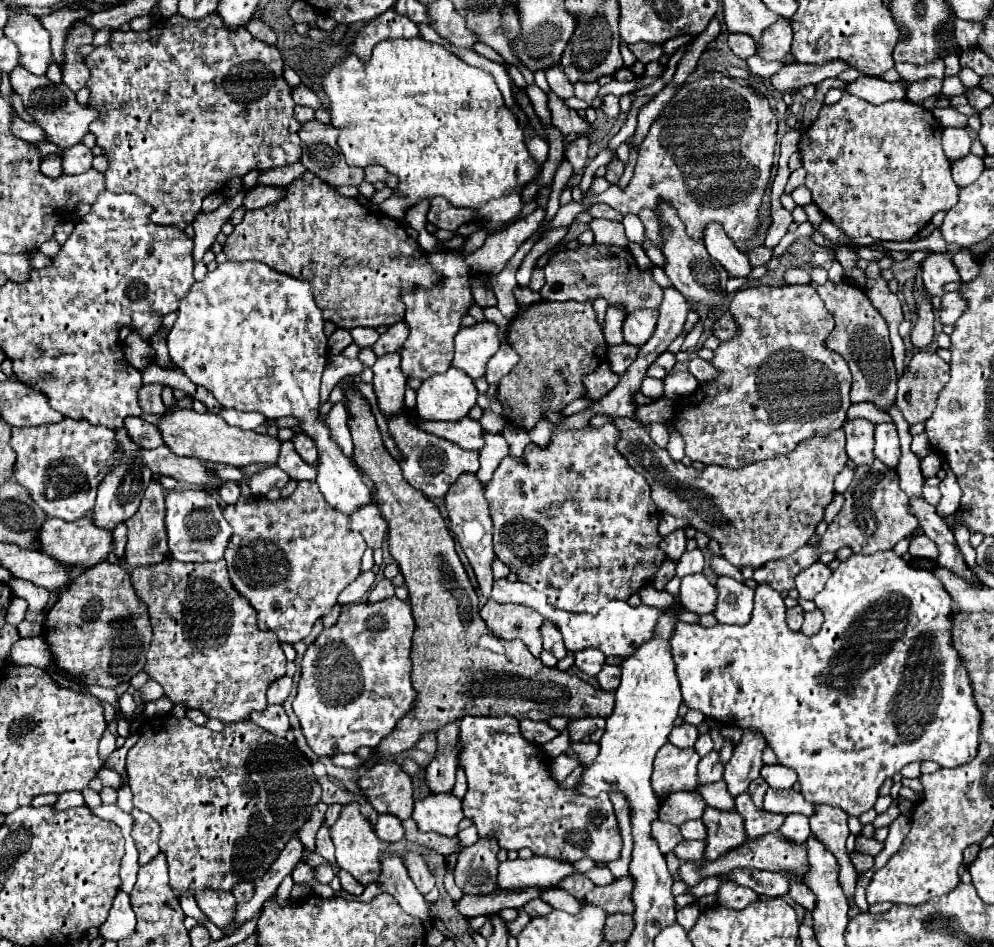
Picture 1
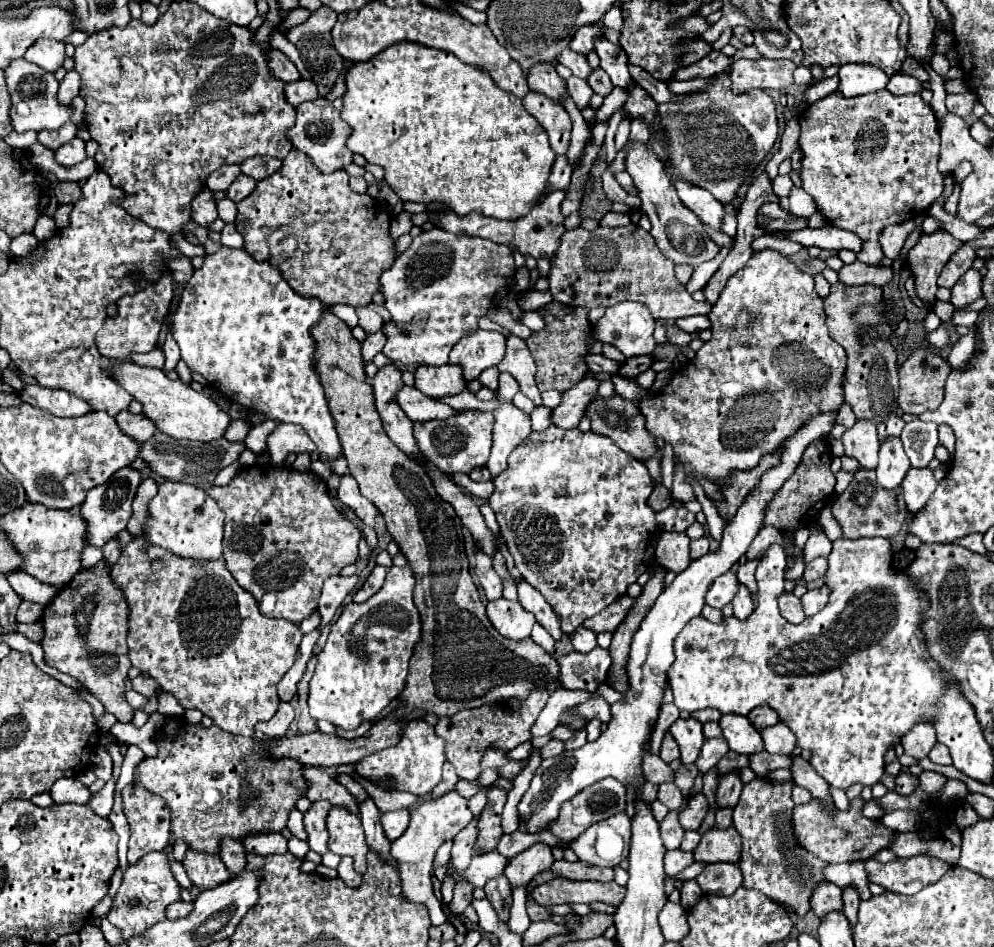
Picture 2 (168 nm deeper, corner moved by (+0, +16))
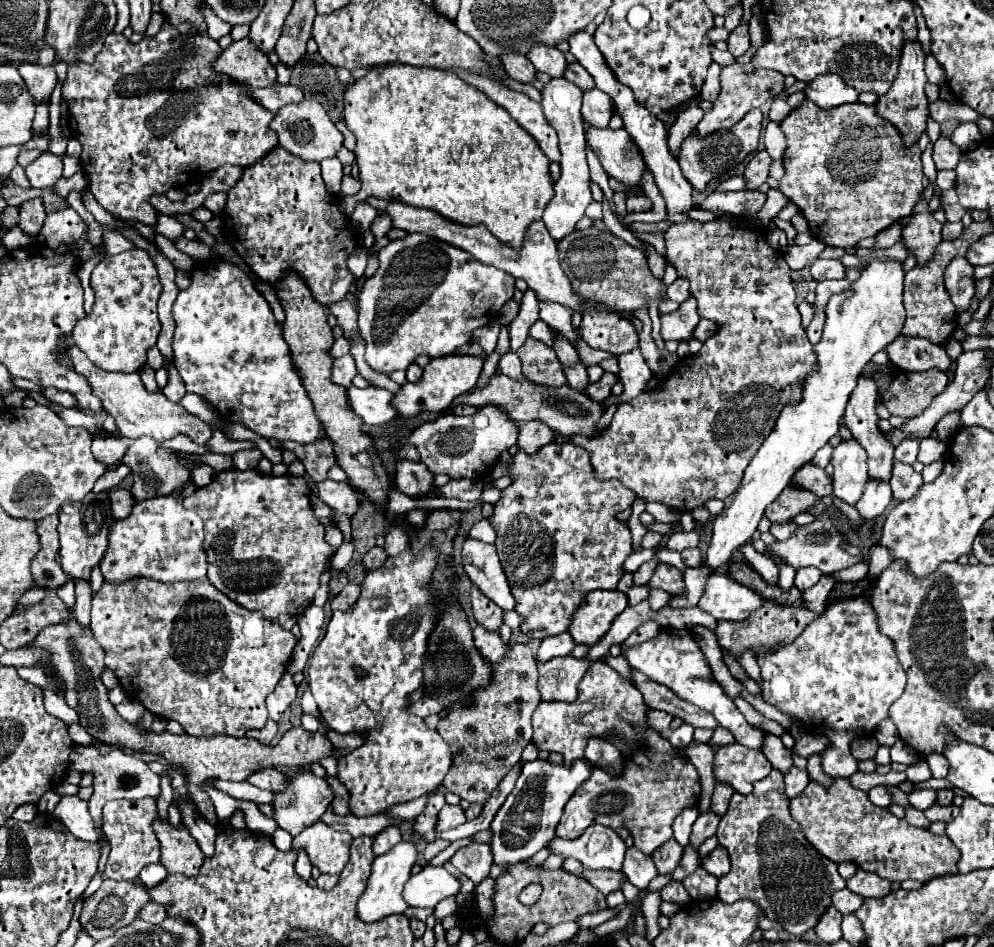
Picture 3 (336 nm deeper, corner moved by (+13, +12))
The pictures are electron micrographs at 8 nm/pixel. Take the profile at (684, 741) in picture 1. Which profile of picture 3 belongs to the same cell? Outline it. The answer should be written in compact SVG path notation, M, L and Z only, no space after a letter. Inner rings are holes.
M682 724L680 728L672 730L670 736L668 736L668 742L674 746L674 748L684 748L692 742L692 736L694 736L694 728L690 724Z

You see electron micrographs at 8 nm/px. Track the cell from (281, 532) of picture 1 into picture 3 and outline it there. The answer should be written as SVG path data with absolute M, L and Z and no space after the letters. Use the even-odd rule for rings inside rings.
M224 470L204 488L184 498L184 506L194 510L204 520L208 556L208 580L226 594L232 602L246 610L258 610L268 620L278 620L280 614L300 616L320 588L320 574L332 548L324 542L324 526L316 520L310 504L308 480L296 476L266 476L258 470Z

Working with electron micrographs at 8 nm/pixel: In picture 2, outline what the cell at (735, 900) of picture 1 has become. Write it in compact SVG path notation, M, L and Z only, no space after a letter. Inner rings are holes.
M715 862L715 864L707 864L705 870L695 880L705 894L731 896L743 884L743 874L739 864Z

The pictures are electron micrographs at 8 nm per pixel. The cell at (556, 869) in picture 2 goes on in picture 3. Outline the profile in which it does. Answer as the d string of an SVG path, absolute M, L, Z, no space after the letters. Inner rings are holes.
M586 870L584 878L596 886L602 894L610 894L622 888L622 882L626 880L624 872L614 872L614 870Z

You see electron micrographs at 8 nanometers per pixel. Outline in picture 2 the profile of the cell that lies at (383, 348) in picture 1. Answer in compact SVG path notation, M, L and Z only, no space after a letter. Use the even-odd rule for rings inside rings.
M383 330L373 332L373 334L367 334L367 338L363 342L363 360L365 362L371 362L371 358L383 350L385 340L387 340L387 336L383 334Z

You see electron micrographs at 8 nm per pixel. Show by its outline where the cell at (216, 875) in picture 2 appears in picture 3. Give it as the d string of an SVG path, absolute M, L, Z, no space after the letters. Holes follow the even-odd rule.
M156 812L156 818L152 822L152 830L160 842L160 862L166 866L166 870L170 874L188 874L188 876L196 876L196 872L200 870L200 864L204 862L204 854L200 852L200 848L196 848L196 840L192 840L188 828L184 828L184 824L180 826L172 826L168 822L168 818L160 818L160 814Z

